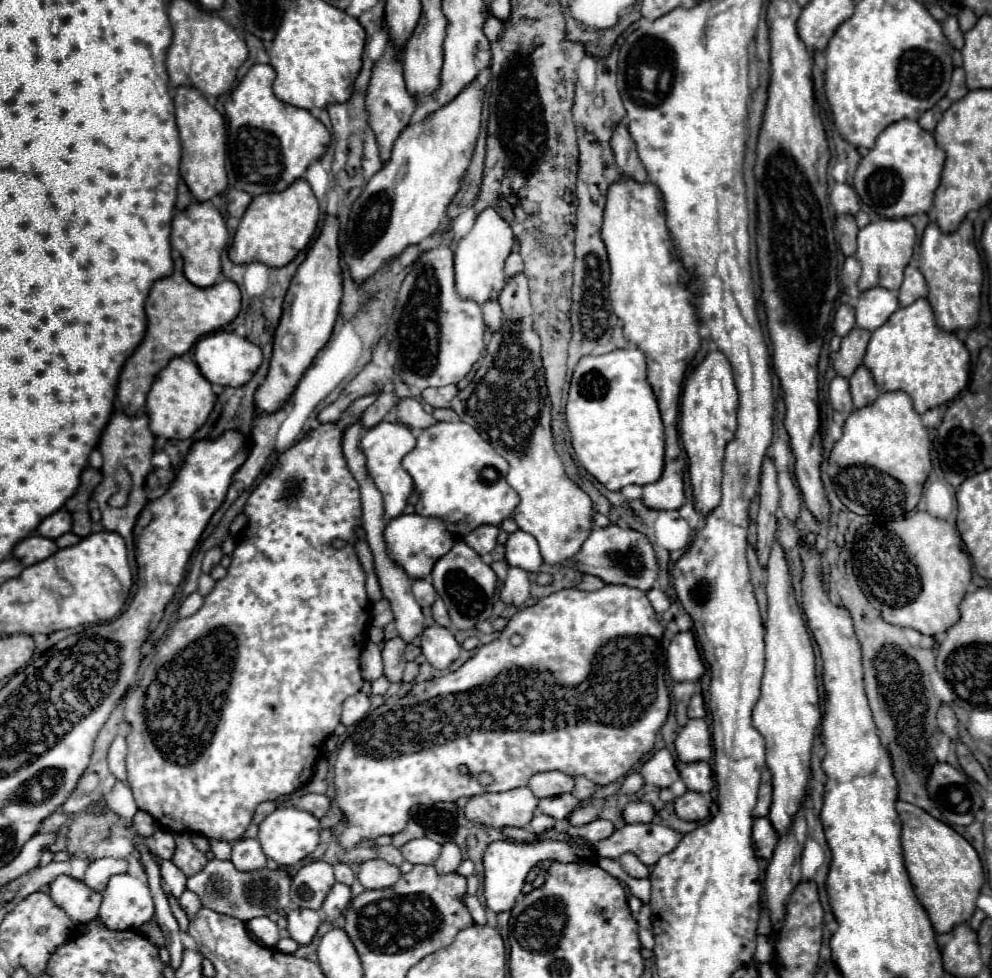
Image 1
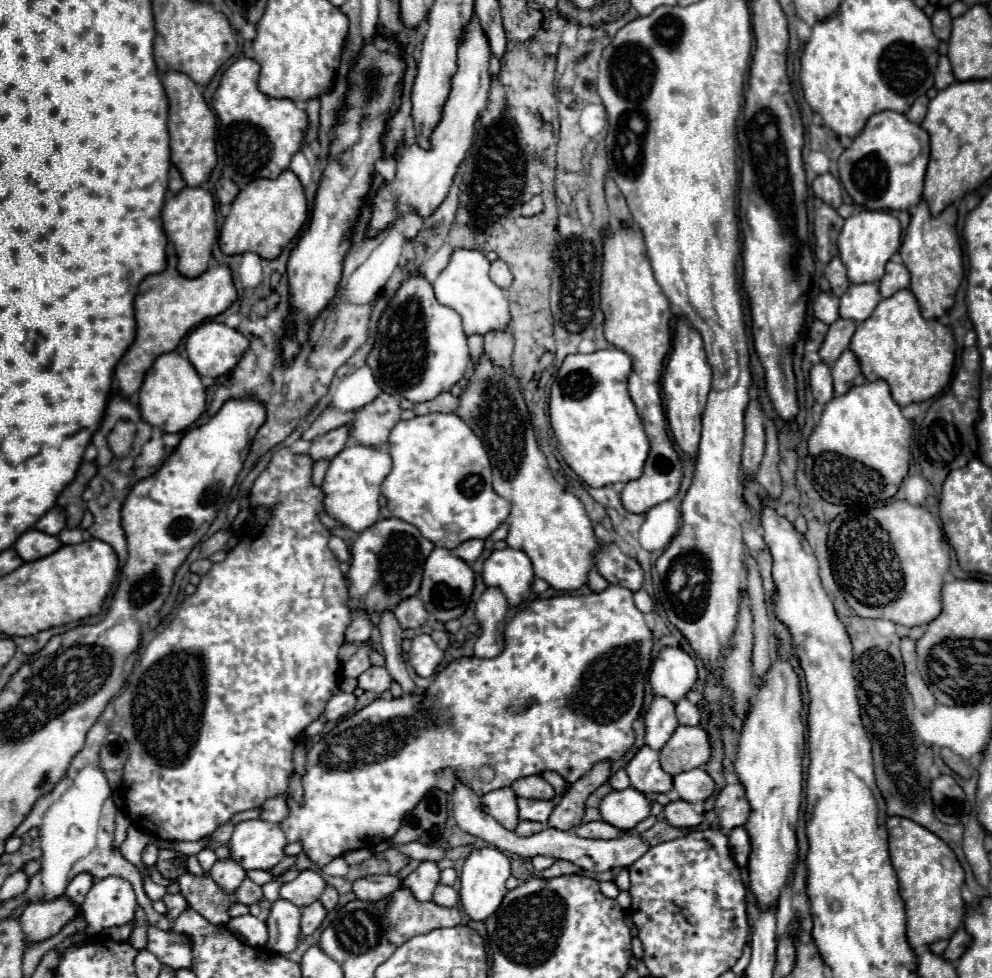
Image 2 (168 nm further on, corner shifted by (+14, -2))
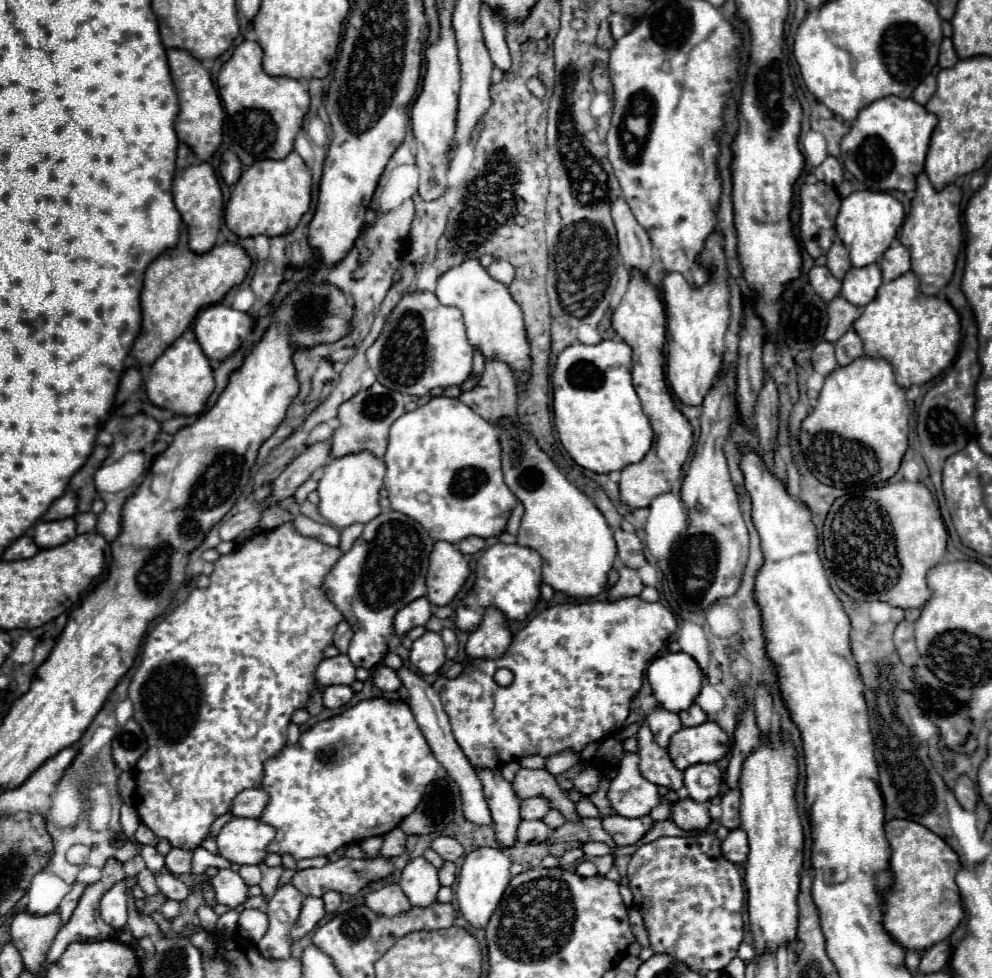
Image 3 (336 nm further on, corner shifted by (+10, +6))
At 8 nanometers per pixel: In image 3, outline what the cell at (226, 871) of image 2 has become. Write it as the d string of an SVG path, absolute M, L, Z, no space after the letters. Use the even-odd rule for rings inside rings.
M220 869L218 875L212 877L212 889L214 889L216 901L220 905L226 905L228 909L236 909L248 897L248 885L232 869Z

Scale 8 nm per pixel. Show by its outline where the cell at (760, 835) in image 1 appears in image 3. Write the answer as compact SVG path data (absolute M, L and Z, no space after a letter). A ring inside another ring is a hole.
M732 829L728 833L728 837L722 841L722 855L736 863L736 865L742 865L748 857L748 839L744 835L742 829Z

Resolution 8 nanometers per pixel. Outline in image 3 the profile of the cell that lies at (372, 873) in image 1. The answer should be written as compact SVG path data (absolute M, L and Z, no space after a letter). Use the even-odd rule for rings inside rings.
M386 885L378 891L368 893L366 897L366 905L376 911L378 915L386 915L386 917L396 917L402 915L406 911L410 911L410 903L408 897L404 895L404 891L398 885Z

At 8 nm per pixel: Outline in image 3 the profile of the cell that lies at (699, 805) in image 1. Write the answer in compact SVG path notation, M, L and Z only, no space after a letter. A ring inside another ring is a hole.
M694 799L676 801L672 805L672 819L684 831L698 831L710 825L710 815L706 803L698 803Z

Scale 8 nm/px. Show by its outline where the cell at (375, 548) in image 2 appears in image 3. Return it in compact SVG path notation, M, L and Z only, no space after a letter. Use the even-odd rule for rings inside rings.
M390 511L366 523L352 549L342 553L336 565L326 573L322 587L328 599L344 615L344 621L352 627L348 657L352 653L354 667L364 667L368 671L374 669L388 653L396 611L426 595L424 579L432 547L434 539L420 523L404 513Z

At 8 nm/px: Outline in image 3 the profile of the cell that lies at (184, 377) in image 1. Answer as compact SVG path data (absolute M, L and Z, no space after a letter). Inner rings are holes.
M180 337L176 339L150 367L146 379L148 399L162 409L170 409L176 415L196 415L204 409L206 399L214 391L214 377L208 357L204 355L200 343L196 339Z

